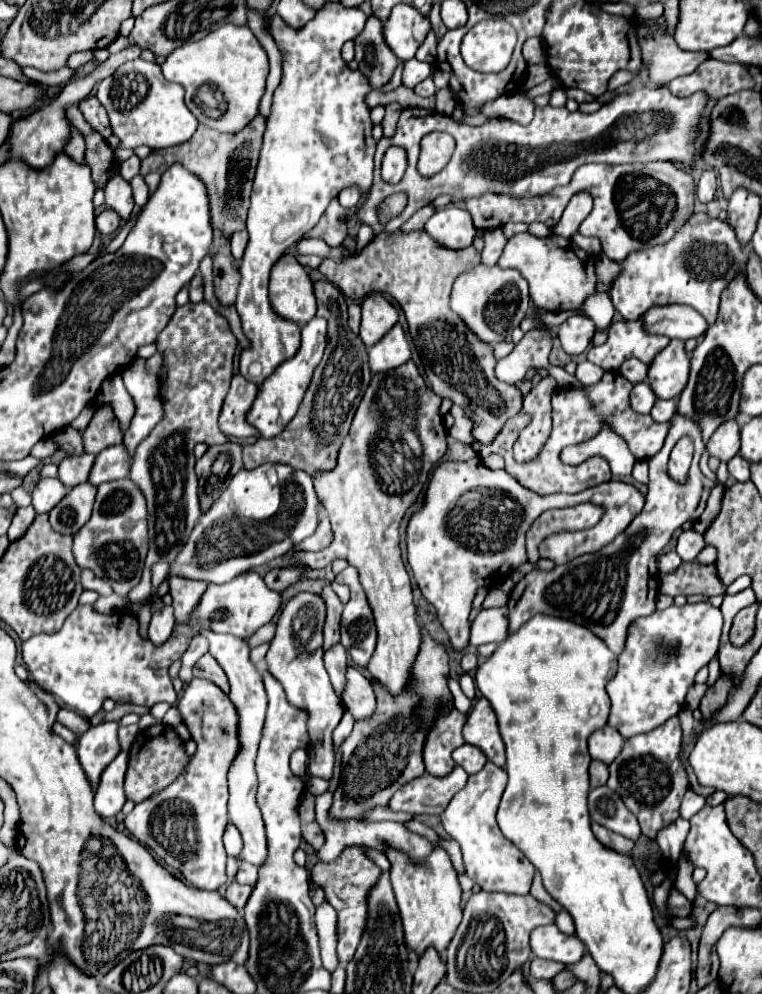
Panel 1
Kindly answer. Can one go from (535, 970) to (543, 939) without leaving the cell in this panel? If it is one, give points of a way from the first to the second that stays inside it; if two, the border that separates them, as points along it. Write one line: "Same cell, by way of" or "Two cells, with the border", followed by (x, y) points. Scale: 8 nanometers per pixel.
Two cells, with the border (533, 956), (537, 956), (541, 959), (548, 959), (554, 962), (561, 962), (561, 965), (563, 967)

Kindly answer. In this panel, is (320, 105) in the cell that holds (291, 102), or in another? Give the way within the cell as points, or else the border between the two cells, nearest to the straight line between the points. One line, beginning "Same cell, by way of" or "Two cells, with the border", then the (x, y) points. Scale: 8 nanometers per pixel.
Same cell, by way of (305, 102)

